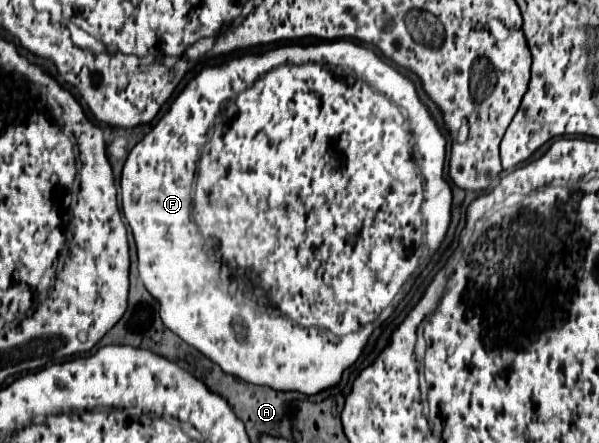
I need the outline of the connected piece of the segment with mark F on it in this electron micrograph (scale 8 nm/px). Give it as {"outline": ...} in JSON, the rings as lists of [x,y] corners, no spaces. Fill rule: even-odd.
{"outline":[[[342,38],[342,40],[334,40],[334,42],[312,44],[312,46],[288,44],[288,46],[280,46],[280,48],[274,48],[274,50],[266,50],[266,52],[262,52],[262,54],[244,54],[244,56],[228,58],[228,60],[224,60],[224,62],[220,62],[220,64],[206,64],[206,68],[200,70],[198,76],[192,78],[192,80],[188,82],[188,86],[184,86],[184,90],[174,98],[174,102],[170,104],[168,112],[160,118],[160,122],[158,122],[158,124],[156,124],[156,126],[154,126],[154,128],[134,146],[134,148],[132,148],[132,152],[128,154],[126,164],[124,164],[122,182],[120,182],[122,196],[124,196],[122,210],[124,210],[124,216],[126,216],[128,224],[130,224],[130,228],[132,228],[134,242],[136,242],[136,248],[138,248],[138,272],[140,272],[140,280],[144,282],[146,290],[158,300],[158,304],[160,304],[160,318],[162,318],[164,326],[166,326],[170,332],[174,332],[176,336],[180,336],[186,344],[190,344],[190,346],[194,346],[198,352],[202,352],[206,358],[210,358],[212,362],[216,362],[226,374],[232,374],[232,376],[236,376],[236,378],[242,378],[242,380],[246,380],[246,382],[252,382],[252,384],[258,384],[258,386],[268,386],[268,388],[278,390],[278,392],[302,392],[302,394],[306,394],[306,396],[314,396],[314,394],[318,394],[318,392],[322,392],[322,390],[328,390],[328,388],[334,388],[334,386],[340,384],[342,372],[344,372],[348,366],[352,366],[352,364],[360,358],[360,354],[362,354],[366,342],[368,342],[370,335],[375,329],[375,326],[370,322],[374,322],[374,320],[380,316],[382,310],[386,311],[387,316],[393,314],[397,303],[404,298],[412,287],[413,283],[411,283],[410,274],[418,268],[420,258],[421,264],[424,263],[425,265],[428,265],[432,255],[441,245],[440,242],[444,240],[444,236],[446,236],[446,232],[448,232],[448,226],[450,226],[450,220],[452,220],[452,188],[450,188],[448,180],[444,178],[444,160],[446,160],[446,136],[442,134],[440,126],[438,126],[436,120],[432,118],[432,114],[430,114],[430,110],[426,108],[426,104],[422,104],[422,100],[420,100],[420,96],[418,96],[418,90],[416,90],[416,84],[414,84],[406,74],[402,74],[400,70],[396,70],[392,64],[388,64],[384,58],[380,58],[372,48],[366,48],[366,46],[362,46],[362,44],[356,44],[356,42],[350,42],[350,40],[344,40]],[[396,104],[402,104],[402,112],[406,112],[406,116],[410,116],[410,122],[404,118],[404,114],[400,112],[400,108],[398,108]],[[422,176],[426,176],[426,204],[422,204],[422,202],[424,202],[424,178],[422,178]],[[422,212],[424,212],[424,216],[426,216],[426,240],[424,240],[424,242],[422,242],[422,234],[424,234]],[[204,250],[206,250],[206,256],[212,258],[212,266],[216,266],[216,276],[198,276],[198,260],[204,260]]]}

